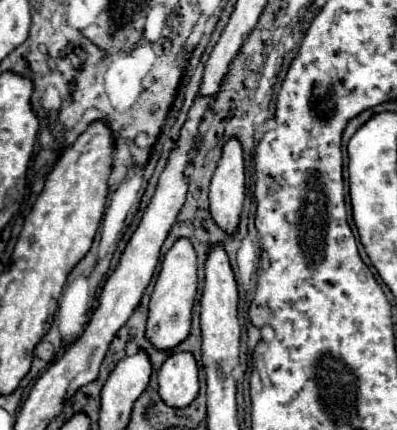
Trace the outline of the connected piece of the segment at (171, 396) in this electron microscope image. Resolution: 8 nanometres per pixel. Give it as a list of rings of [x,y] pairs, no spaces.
[[[191,352],[171,354],[157,374],[161,400],[173,408],[189,406],[199,392],[197,372],[199,368]]]

